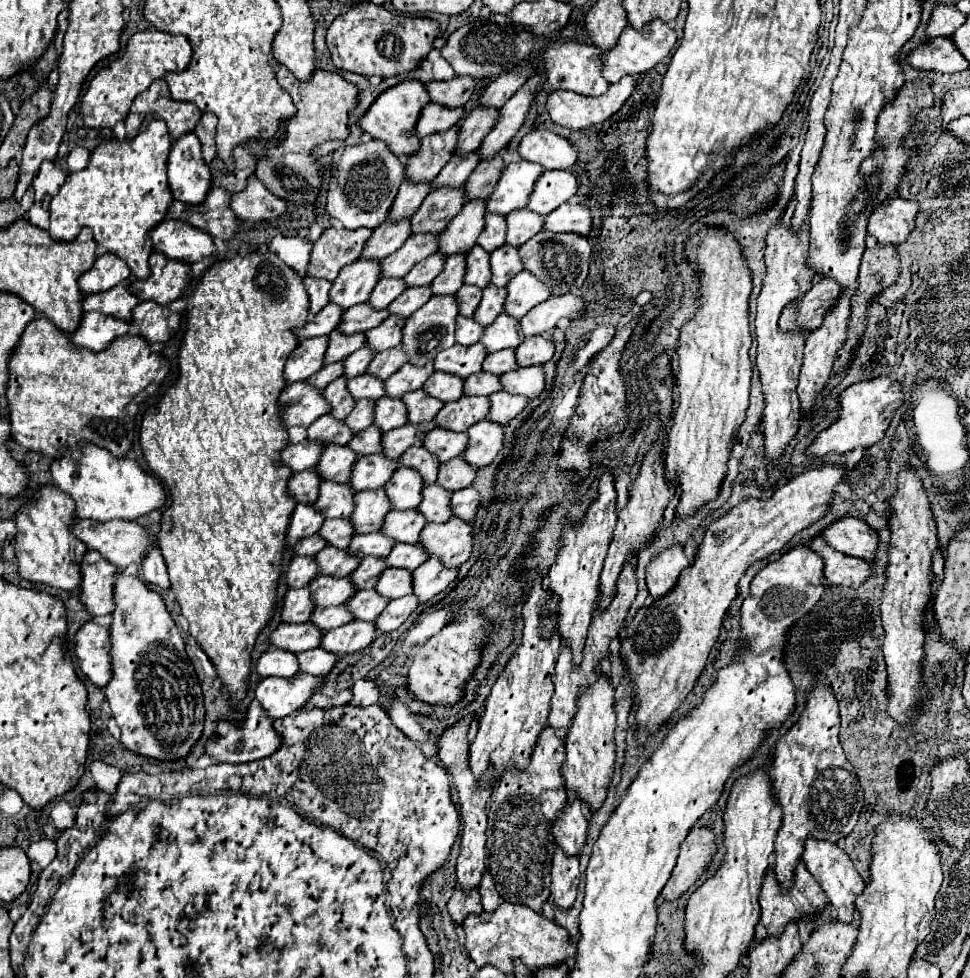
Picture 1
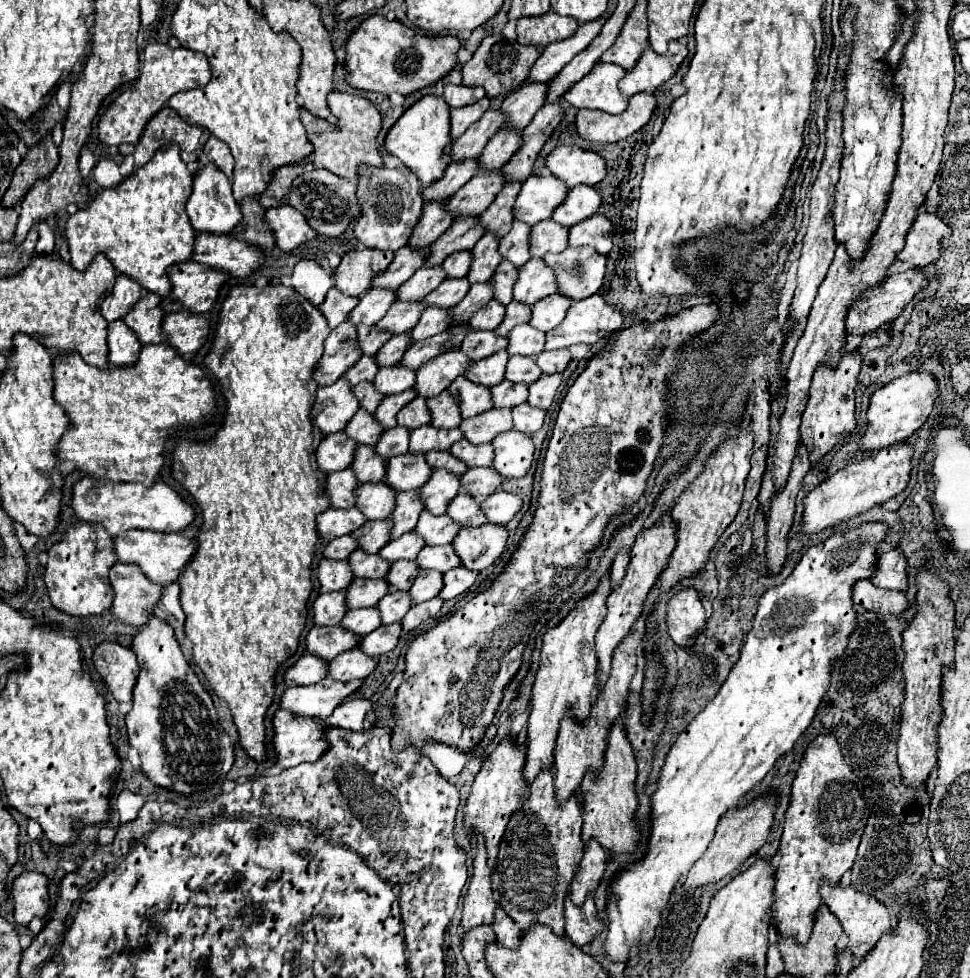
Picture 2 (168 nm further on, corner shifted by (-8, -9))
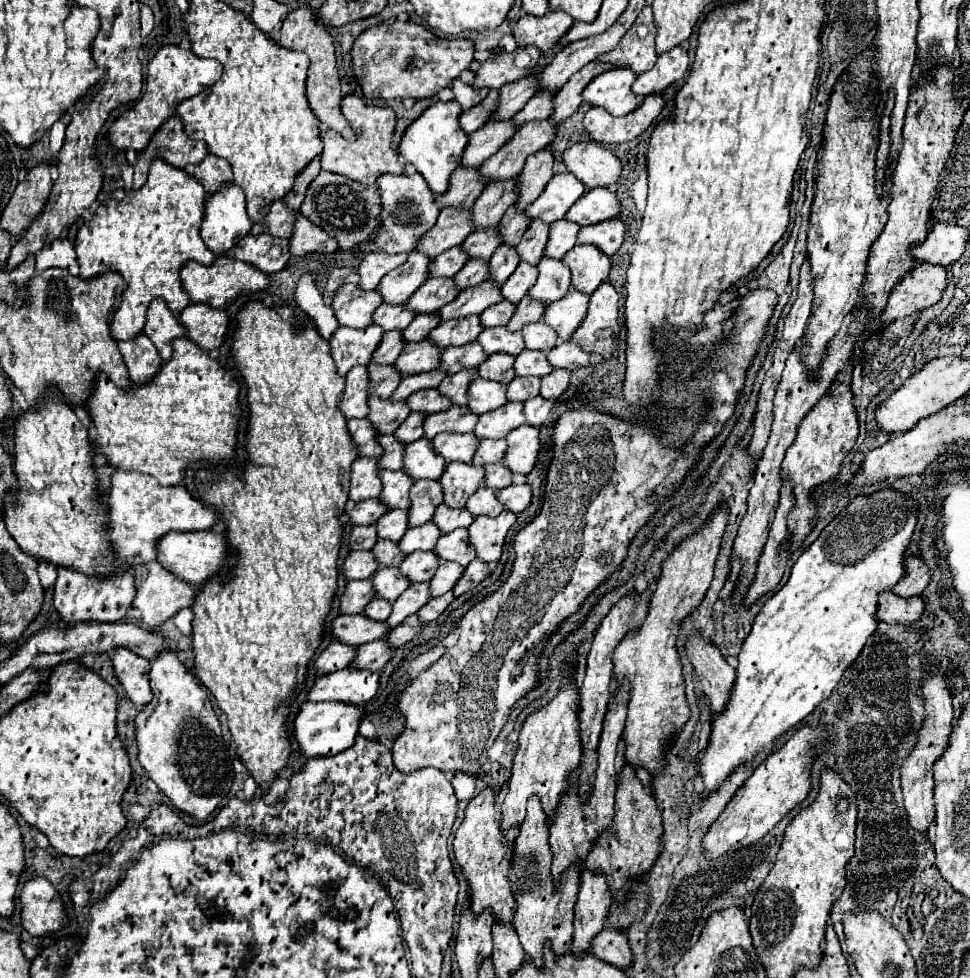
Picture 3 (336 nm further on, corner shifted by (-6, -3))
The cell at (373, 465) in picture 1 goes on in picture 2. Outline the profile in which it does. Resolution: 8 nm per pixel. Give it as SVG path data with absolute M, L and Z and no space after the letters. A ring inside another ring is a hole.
M403 454L387 460L387 472L385 472L385 484L389 488L397 490L415 490L429 478L433 468L427 466L425 458L421 454Z

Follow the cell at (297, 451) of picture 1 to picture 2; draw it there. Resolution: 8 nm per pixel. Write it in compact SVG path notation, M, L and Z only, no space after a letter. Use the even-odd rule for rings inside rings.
M341 432L325 436L315 452L317 468L327 474L335 472L335 470L345 470L349 466L349 462L353 460L353 446L357 446L357 444Z

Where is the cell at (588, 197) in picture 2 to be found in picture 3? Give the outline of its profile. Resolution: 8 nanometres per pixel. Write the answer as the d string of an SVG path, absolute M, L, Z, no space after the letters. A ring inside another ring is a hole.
M595 188L587 190L587 196L571 206L571 212L567 212L567 220L577 222L579 226L589 226L619 218L619 212L621 202L617 194L611 188Z

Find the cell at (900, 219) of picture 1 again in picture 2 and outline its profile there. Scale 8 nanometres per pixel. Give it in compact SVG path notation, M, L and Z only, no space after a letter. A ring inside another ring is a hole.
M923 212L913 220L905 248L897 252L897 260L909 262L911 266L927 266L939 258L939 242L951 234L949 226L935 214Z

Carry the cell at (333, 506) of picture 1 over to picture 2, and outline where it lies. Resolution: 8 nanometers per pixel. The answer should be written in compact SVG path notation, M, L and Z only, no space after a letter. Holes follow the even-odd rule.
M385 482L359 484L355 490L355 508L361 510L367 520L385 520L389 518L389 510L393 510L393 494L395 490L389 490Z

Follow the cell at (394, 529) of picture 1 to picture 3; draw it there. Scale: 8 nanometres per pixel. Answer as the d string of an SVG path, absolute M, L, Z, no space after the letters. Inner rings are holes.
M441 504L433 516L433 522L439 524L443 534L453 532L455 528L469 528L473 524L473 520L475 520L475 516L469 510L465 510L465 508L455 510L455 508L449 508L447 504Z

